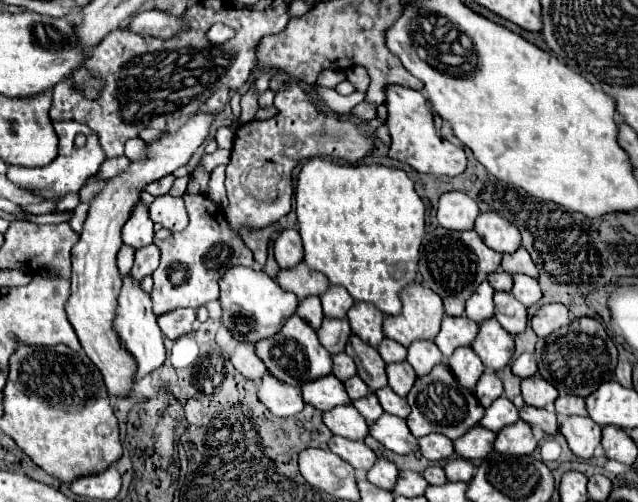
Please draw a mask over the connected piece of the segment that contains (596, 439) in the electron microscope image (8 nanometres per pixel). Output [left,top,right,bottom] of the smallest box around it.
[559,416,601,460]

